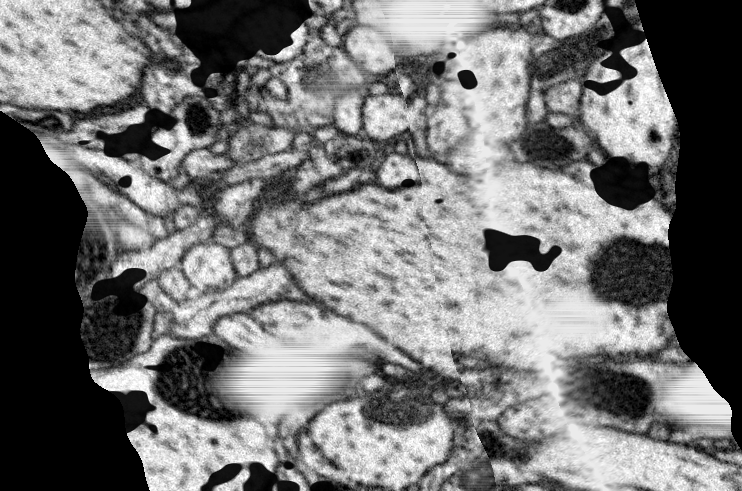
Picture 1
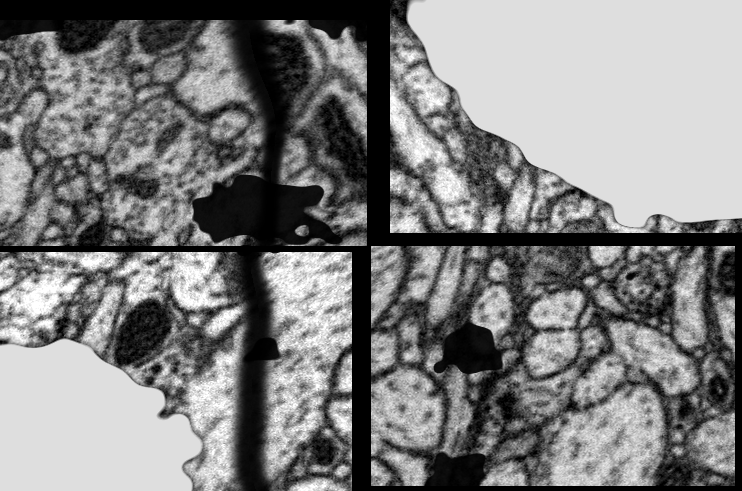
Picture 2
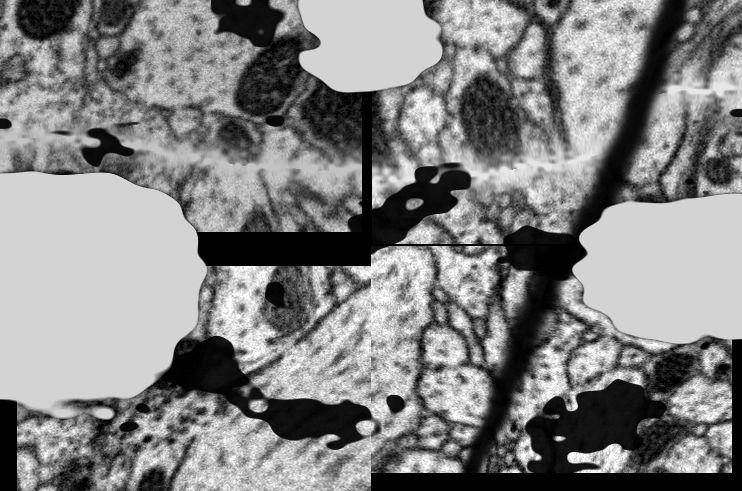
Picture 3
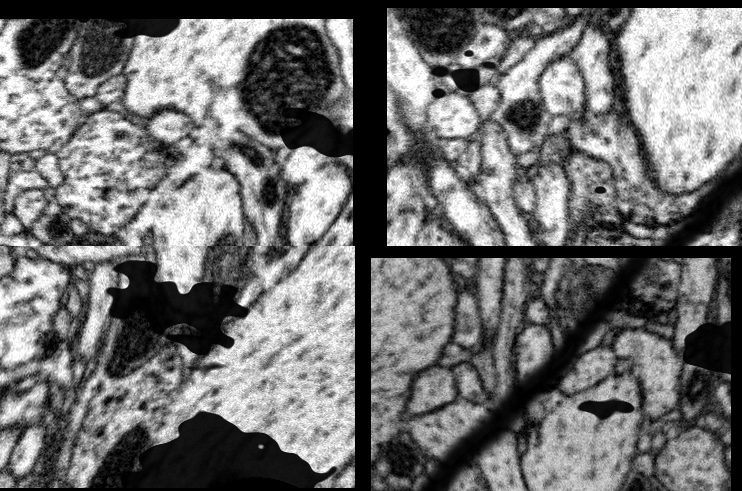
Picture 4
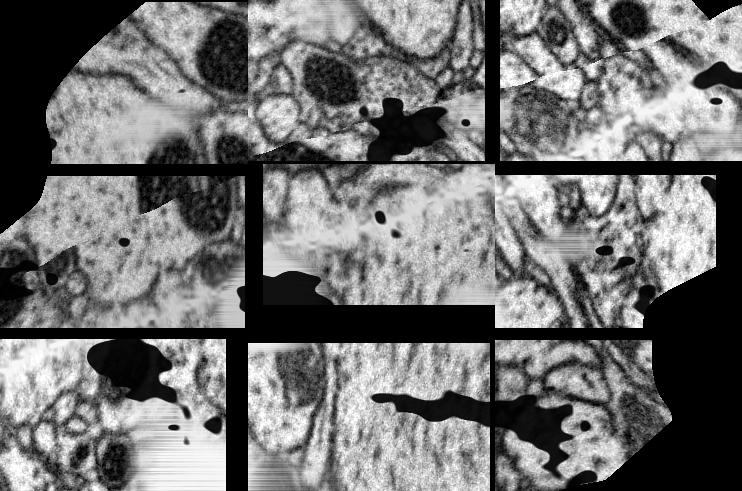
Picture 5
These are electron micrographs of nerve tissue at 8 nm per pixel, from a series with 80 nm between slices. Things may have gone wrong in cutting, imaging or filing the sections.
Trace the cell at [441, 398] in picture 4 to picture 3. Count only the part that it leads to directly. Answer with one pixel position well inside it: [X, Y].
[445, 346]

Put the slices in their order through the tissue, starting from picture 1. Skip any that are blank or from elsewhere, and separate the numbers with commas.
1, 4, 2, 5, 3

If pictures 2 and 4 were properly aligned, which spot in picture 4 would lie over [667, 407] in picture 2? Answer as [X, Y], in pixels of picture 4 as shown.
[636, 416]

